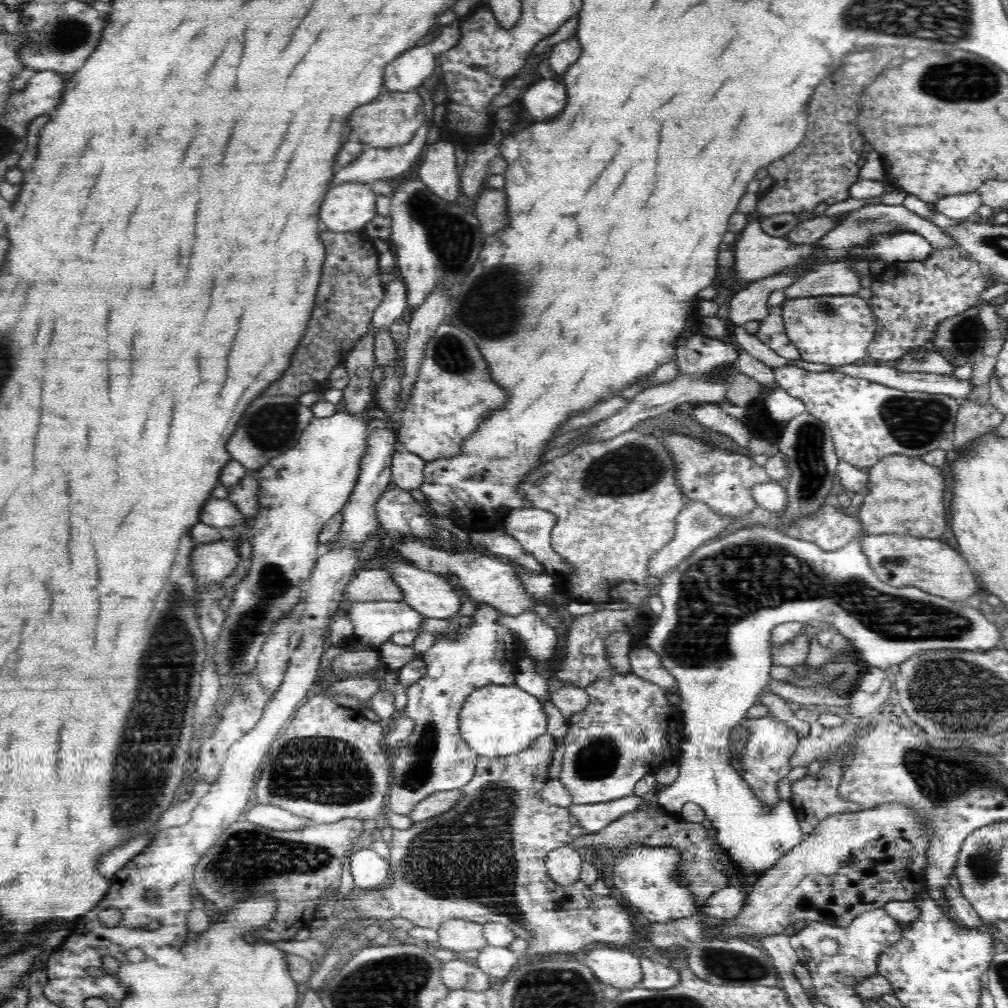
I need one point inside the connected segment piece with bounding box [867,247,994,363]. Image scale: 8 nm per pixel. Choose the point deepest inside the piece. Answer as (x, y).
(909, 298)

